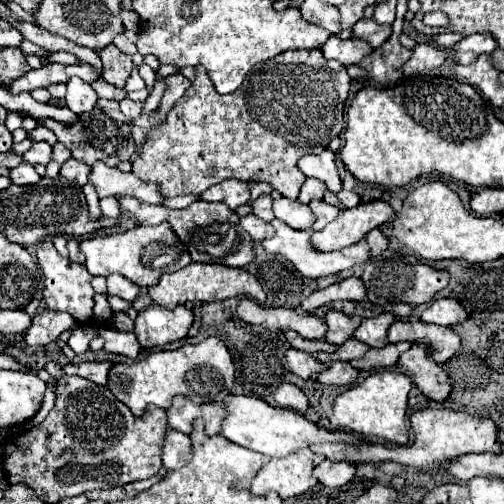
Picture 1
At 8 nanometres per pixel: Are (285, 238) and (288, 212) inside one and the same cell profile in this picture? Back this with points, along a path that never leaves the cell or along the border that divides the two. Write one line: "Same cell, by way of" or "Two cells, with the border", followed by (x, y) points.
Two cells, with the border (275, 218), (279, 219), (280, 221), (283, 221), (292, 229), (304, 230), (312, 228)

